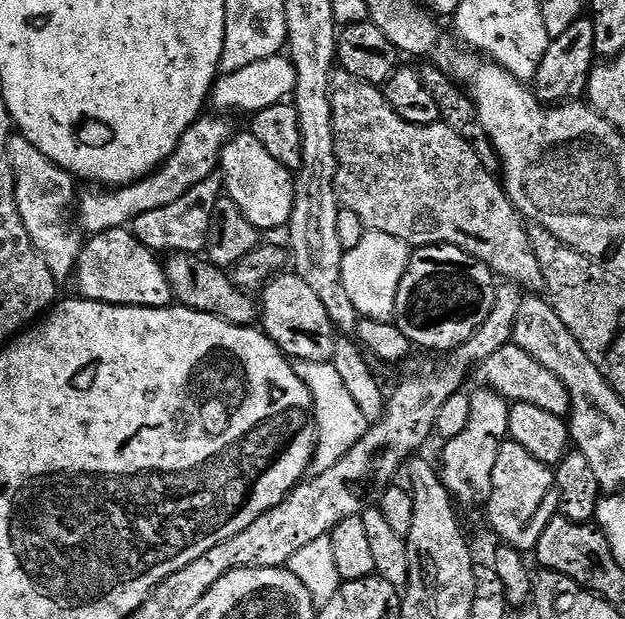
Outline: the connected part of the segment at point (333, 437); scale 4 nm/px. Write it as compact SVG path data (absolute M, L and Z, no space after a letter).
M297 360L294 363L294 371L307 385L310 396L313 398L313 417L318 432L318 441L314 447L310 471L315 476L327 472L336 465L337 461L342 460L367 432L369 423L364 413L361 413L359 405L349 396L348 389L345 388L344 381L340 378L340 373L336 371L331 362Z

